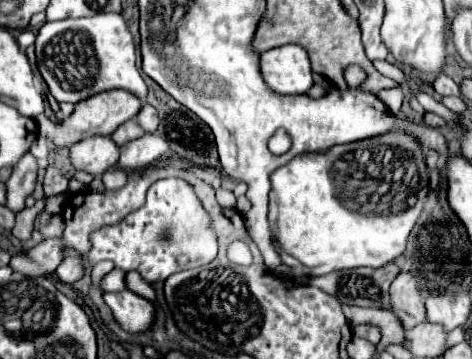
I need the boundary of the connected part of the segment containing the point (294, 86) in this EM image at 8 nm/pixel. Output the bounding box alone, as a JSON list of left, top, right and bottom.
[261,45,313,95]

